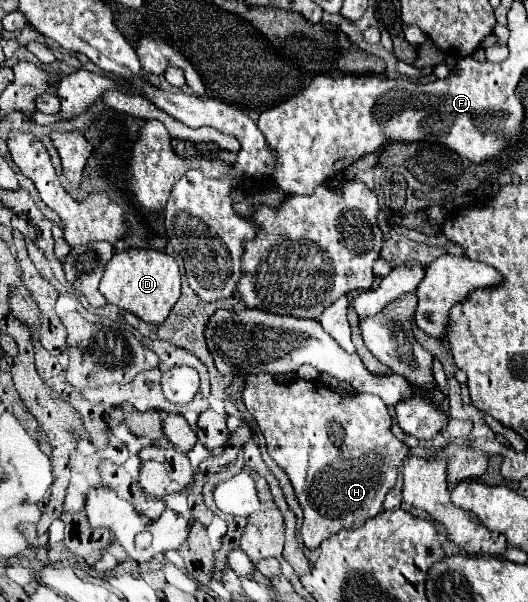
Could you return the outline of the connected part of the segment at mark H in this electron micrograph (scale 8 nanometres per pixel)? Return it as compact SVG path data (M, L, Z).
M257 374L247 376L243 404L255 416L261 434L265 436L269 456L285 470L295 488L297 500L305 512L301 538L307 548L317 548L325 538L343 528L359 528L367 518L373 518L383 510L383 500L395 486L399 468L411 452L407 444L393 436L391 416L383 400L363 392L337 394L319 382L301 378L279 384L269 374Z

